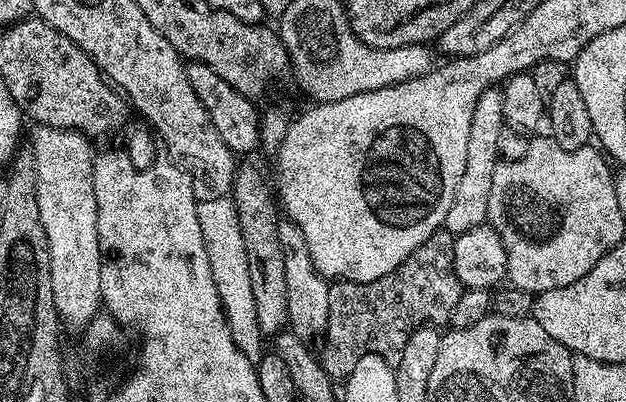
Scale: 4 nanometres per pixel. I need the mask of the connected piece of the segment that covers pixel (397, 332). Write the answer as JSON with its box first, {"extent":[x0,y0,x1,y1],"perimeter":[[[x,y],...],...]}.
{"extent":[318,229,462,381],"perimeter":[[[438,229],[426,241],[422,241],[422,245],[418,245],[418,249],[414,249],[414,253],[410,253],[410,257],[406,257],[406,261],[402,261],[402,265],[398,265],[398,269],[394,269],[390,273],[386,273],[386,277],[378,277],[378,281],[350,281],[349,279],[341,279],[333,282],[330,286],[330,317],[326,321],[326,329],[322,336],[324,348],[318,351],[318,358],[322,369],[334,381],[343,381],[347,379],[350,373],[354,373],[354,365],[358,365],[358,361],[367,355],[383,355],[385,357],[398,357],[402,353],[402,349],[406,349],[406,341],[410,341],[410,333],[414,333],[420,327],[435,324],[435,319],[451,320],[454,313],[454,307],[458,305],[458,299],[462,288],[458,277],[456,276],[456,266],[454,265],[454,236],[451,231]]]}

